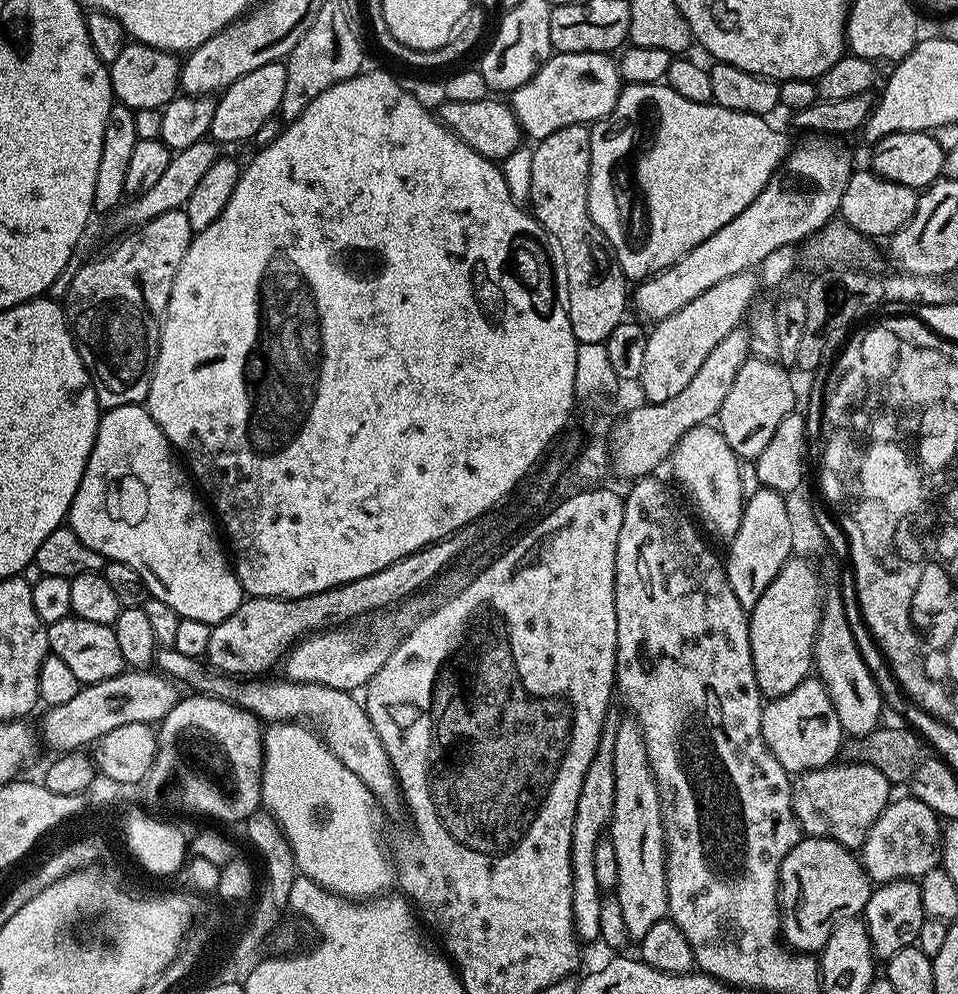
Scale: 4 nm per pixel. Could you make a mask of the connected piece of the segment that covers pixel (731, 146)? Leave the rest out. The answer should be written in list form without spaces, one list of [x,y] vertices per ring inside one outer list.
[[[664,82],[625,83],[621,87],[614,110],[590,128],[588,209],[629,281],[646,280],[678,262],[698,242],[706,242],[710,234],[722,230],[730,218],[738,218],[762,194],[790,151],[787,138],[768,123],[763,116],[723,108],[715,102],[690,102]]]

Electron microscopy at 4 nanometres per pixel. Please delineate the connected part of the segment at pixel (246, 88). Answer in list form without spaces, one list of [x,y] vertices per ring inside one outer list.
[[[270,62],[270,66],[262,66],[250,74],[238,78],[223,92],[219,93],[214,110],[214,122],[210,133],[211,139],[220,144],[240,144],[243,140],[251,141],[266,126],[271,116],[280,111],[282,94],[286,91],[287,63]]]

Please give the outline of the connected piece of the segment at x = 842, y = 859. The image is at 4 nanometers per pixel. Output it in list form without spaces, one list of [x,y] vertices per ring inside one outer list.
[[[804,836],[780,867],[780,930],[783,943],[789,948],[805,954],[823,952],[830,934],[834,934],[836,925],[844,920],[857,919],[863,913],[866,902],[870,902],[873,881],[864,873],[860,857],[853,849],[842,846],[830,838]]]

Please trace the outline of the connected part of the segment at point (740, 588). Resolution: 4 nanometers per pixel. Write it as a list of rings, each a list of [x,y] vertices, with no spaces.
[[[760,487],[753,496],[747,497],[738,534],[730,538],[728,560],[723,561],[724,573],[728,575],[730,590],[745,610],[750,610],[766,594],[766,586],[778,578],[784,563],[793,555],[789,515],[781,493]]]

